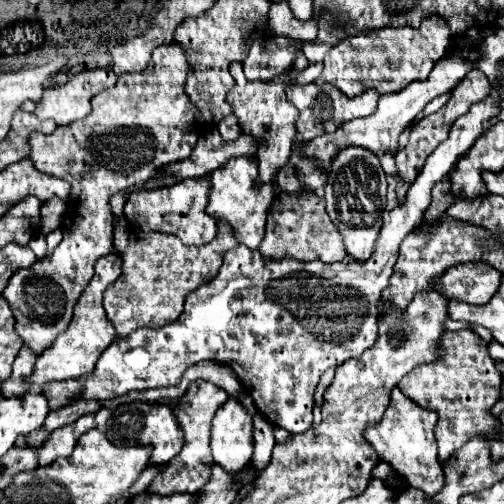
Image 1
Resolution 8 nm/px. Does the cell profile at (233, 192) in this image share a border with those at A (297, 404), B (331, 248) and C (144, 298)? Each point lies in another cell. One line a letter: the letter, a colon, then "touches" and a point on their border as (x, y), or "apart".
A: touches (247, 247)
B: touches (266, 220)
C: touches (231, 227)

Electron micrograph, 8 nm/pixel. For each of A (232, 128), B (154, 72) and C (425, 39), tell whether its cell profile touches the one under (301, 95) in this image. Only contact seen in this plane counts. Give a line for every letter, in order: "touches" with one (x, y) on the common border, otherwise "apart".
A: apart
B: apart
C: touches (354, 95)

